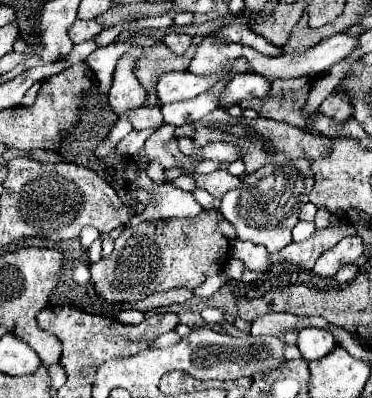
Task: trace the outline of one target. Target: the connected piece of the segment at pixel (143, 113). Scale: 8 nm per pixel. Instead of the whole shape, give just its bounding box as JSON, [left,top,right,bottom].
[119,105,163,129]

